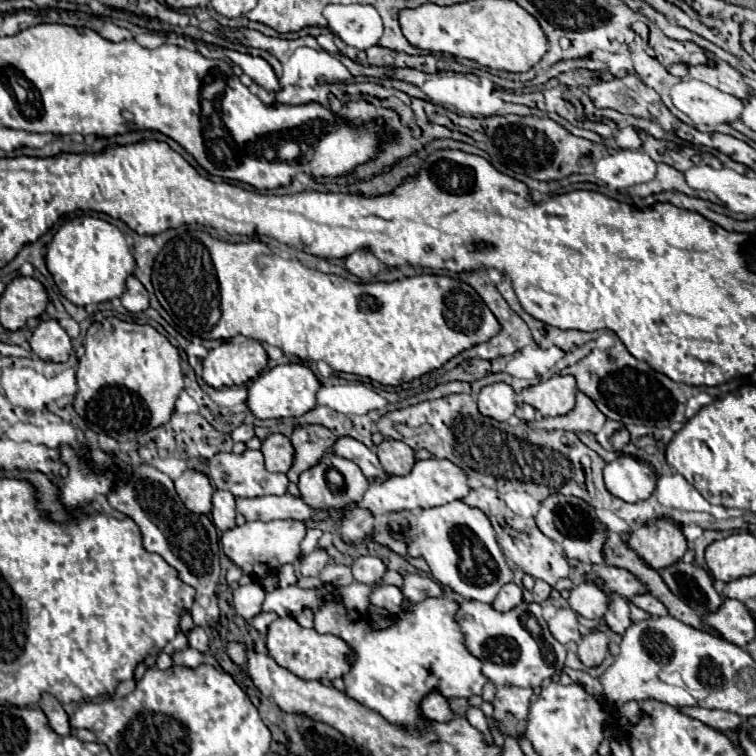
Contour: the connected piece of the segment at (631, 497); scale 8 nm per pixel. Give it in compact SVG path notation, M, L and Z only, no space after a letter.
M618 456L604 468L604 482L610 494L624 502L640 502L650 498L658 476L652 468L634 456Z

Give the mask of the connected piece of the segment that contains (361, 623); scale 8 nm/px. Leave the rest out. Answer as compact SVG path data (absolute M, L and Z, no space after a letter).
M438 596L438 598L426 598L420 604L408 604L404 612L392 616L394 620L386 628L374 628L370 626L368 616L360 614L358 610L348 610L338 600L326 600L322 602L320 610L314 614L314 630L320 634L334 634L342 638L356 654L356 662L352 664L350 672L344 676L346 694L360 702L362 706L378 712L388 722L404 724L404 726L416 726L424 722L424 716L420 714L420 702L430 694L432 690L438 690L444 698L472 698L480 696L484 686L488 684L488 678L482 674L482 662L474 658L464 644L462 630L456 622L458 602L452 596Z

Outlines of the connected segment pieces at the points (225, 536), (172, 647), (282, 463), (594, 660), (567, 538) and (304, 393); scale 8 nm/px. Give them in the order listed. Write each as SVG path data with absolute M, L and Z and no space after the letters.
M272 520L272 522L246 522L242 526L234 526L222 532L222 548L224 554L236 564L242 574L262 580L268 574L276 574L280 566L294 564L300 558L300 542L306 536L306 526L298 520Z
M178 632L177 636L168 642L166 645L166 648L164 648L164 652L166 652L168 655L172 655L176 650L183 650L186 648L188 641L184 633Z
M270 434L262 442L262 454L266 460L266 468L270 472L288 472L288 468L292 466L294 448L292 448L292 442L288 436Z
M592 630L586 636L582 636L578 644L578 656L586 666L596 666L604 660L608 652L608 636L600 630Z
M552 494L548 496L538 514L536 524L542 534L552 538L554 542L562 544L568 558L578 558L584 564L602 564L602 544L606 540L606 526L596 518L590 504L576 496L564 496L564 494Z
M284 364L268 372L262 372L256 380L248 384L248 406L256 418L288 418L304 416L316 406L316 394L320 390L320 380L304 364Z

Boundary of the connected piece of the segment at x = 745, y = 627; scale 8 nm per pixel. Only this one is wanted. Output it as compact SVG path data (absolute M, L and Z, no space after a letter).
M724 598L722 608L714 614L702 616L702 620L706 626L718 630L724 640L740 648L746 648L754 640L754 616L738 600Z

